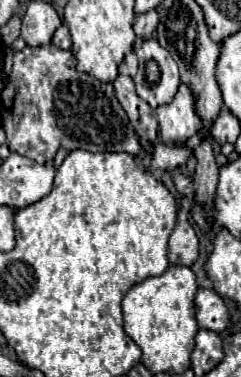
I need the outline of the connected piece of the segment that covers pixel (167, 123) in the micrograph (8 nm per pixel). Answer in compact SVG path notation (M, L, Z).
M184 84L178 88L174 100L156 112L160 124L158 134L166 146L182 146L200 128L200 118L194 112L194 96Z

